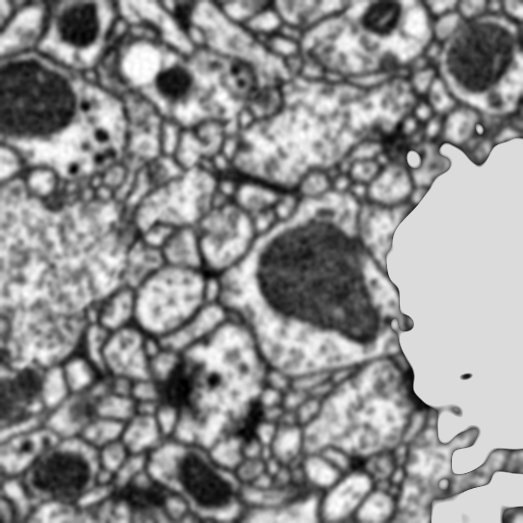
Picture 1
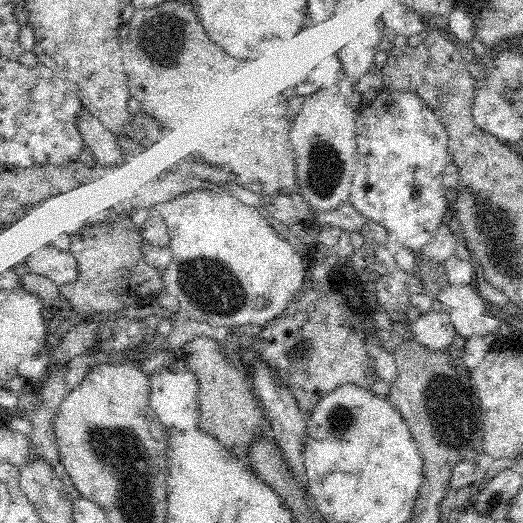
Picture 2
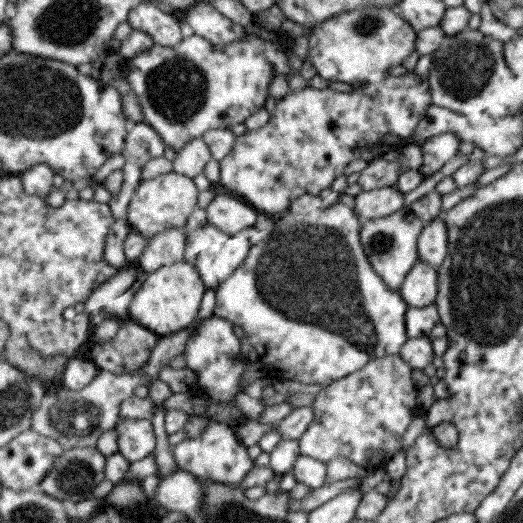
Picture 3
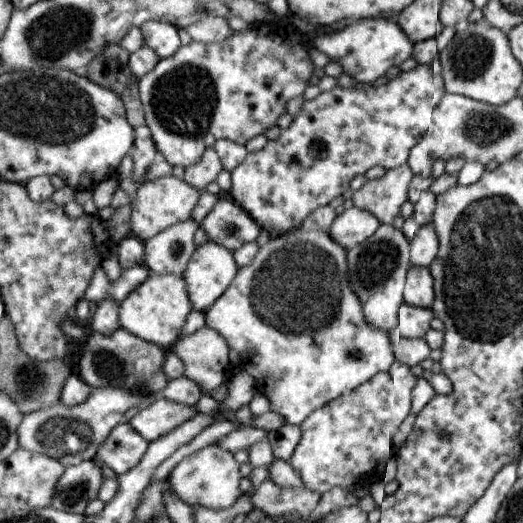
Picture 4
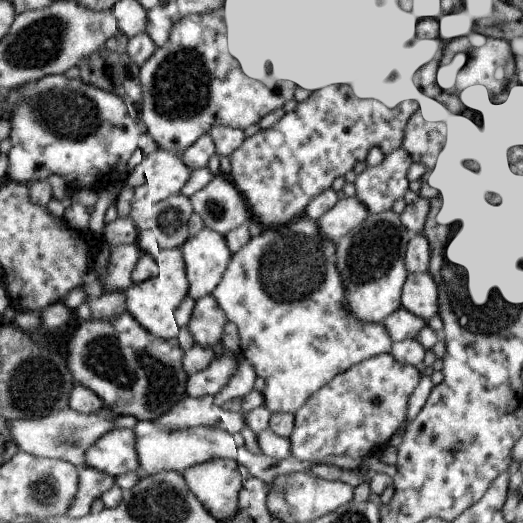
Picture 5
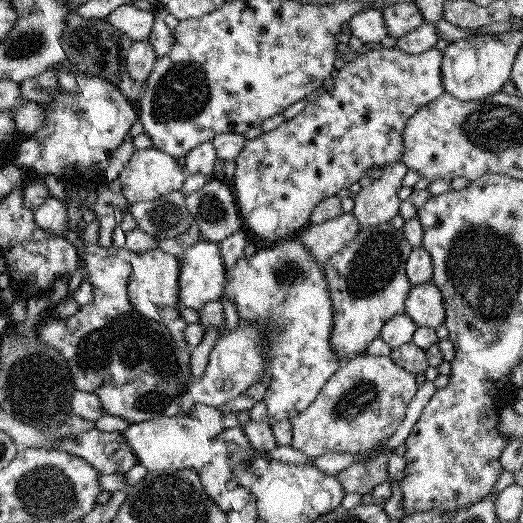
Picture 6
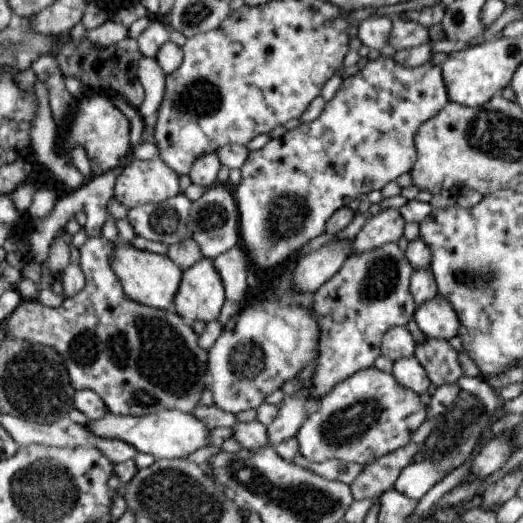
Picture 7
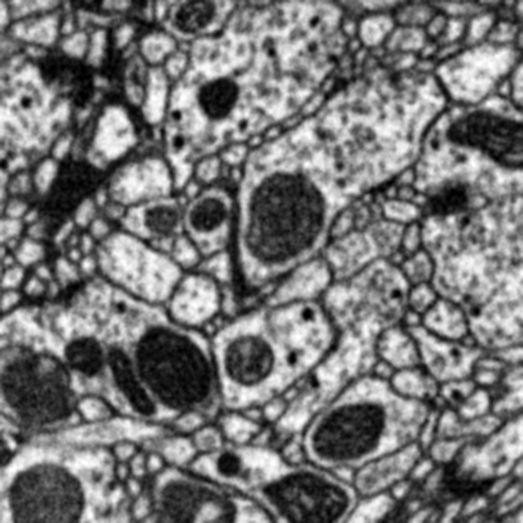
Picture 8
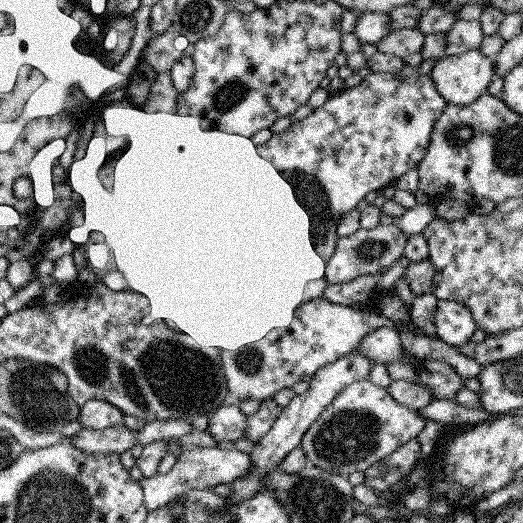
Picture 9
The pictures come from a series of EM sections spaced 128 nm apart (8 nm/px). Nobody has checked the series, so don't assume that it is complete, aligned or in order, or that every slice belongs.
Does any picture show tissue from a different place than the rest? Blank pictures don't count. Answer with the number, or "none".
2

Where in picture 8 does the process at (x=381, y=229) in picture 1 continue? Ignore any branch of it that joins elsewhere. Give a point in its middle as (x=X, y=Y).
(x=363, y=308)

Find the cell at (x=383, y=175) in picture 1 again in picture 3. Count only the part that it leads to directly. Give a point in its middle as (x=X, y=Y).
(x=371, y=205)

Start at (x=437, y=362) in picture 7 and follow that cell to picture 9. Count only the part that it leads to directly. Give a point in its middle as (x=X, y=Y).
(x=276, y=352)

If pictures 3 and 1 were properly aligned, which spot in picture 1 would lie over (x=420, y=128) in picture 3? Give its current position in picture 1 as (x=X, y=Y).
(x=433, y=117)

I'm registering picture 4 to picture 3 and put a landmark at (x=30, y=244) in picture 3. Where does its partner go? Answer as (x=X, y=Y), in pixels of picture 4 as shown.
(x=36, y=250)

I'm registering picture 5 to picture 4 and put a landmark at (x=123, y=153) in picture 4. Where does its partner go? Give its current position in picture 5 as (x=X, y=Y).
(x=127, y=155)

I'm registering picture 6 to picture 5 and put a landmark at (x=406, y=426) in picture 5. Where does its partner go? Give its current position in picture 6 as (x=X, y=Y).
(x=405, y=429)

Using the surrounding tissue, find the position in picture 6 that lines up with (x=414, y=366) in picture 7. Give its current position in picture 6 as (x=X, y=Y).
(x=410, y=357)

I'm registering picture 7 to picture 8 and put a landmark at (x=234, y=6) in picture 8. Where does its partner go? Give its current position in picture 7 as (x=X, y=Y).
(x=234, y=6)

